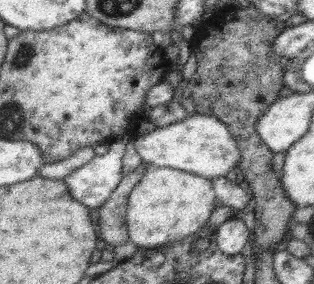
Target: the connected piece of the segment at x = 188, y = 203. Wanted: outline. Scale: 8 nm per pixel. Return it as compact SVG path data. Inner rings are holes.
M152 167L128 195L125 219L129 240L139 248L152 248L194 234L212 217L217 202L212 180L180 169Z

